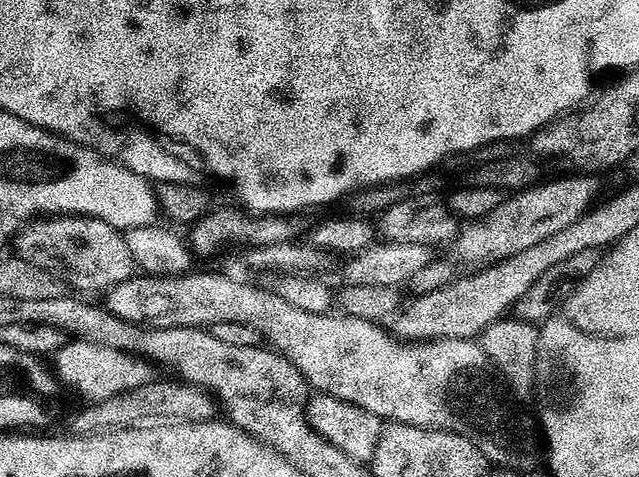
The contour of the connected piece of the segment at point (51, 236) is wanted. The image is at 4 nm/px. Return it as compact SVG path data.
M54 217L49 221L34 221L29 224L17 236L18 251L23 263L29 264L39 271L46 271L50 275L61 279L68 288L78 291L99 291L105 293L117 283L122 283L125 279L131 278L136 271L136 263L132 258L132 251L126 248L126 243L121 234L109 227L108 224L99 219Z

